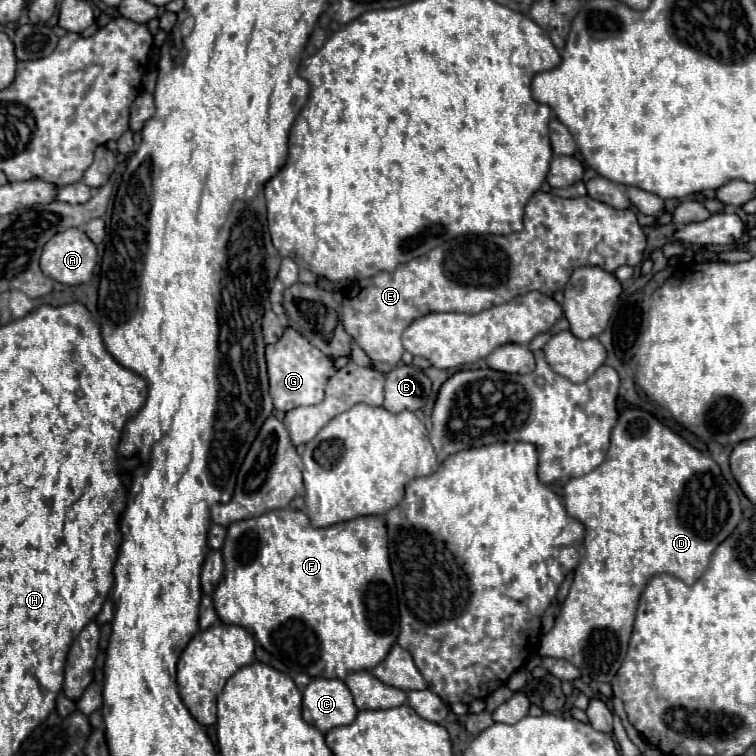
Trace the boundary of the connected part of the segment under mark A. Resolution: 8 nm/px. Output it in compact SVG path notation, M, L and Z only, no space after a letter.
M66 229L44 245L40 267L62 285L88 283L96 267L96 245L82 229Z

